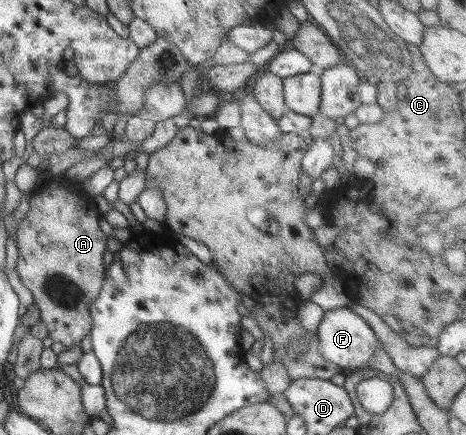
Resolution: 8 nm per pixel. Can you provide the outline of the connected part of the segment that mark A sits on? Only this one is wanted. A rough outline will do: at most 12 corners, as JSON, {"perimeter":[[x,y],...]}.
{"perimeter":[[45,172],[16,271],[53,342],[91,332],[107,236],[89,194]]}

